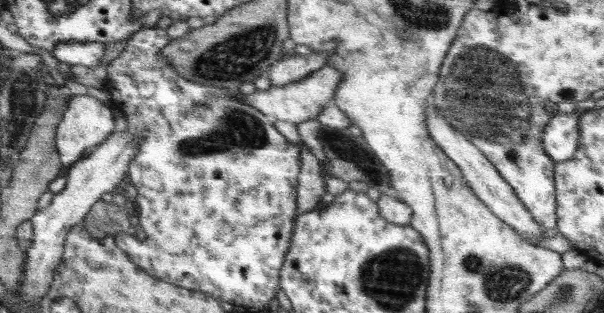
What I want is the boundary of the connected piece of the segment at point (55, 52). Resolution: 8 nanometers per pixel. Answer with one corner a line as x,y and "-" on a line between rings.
69,42
58,43
52,49
52,55
64,63
98,66
105,54
106,45
98,42

